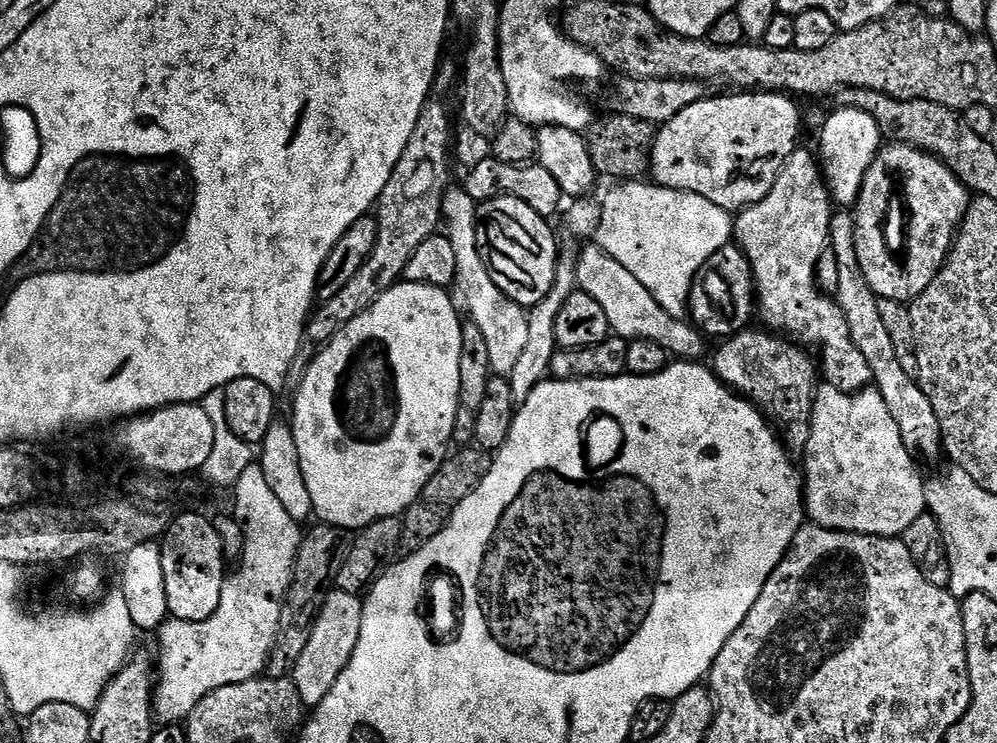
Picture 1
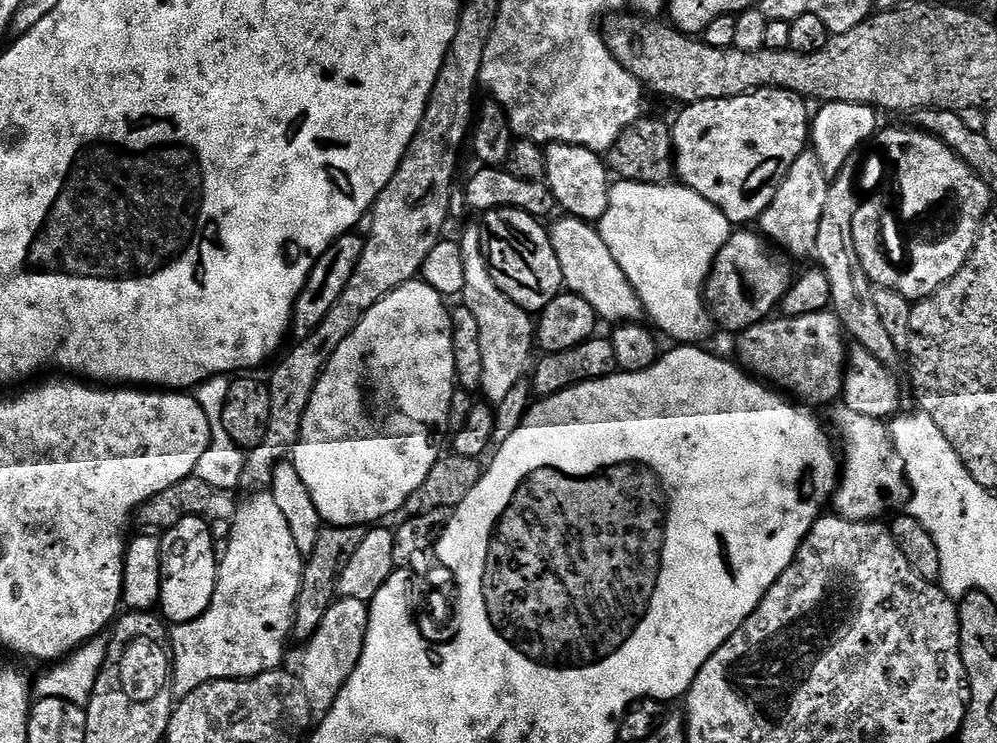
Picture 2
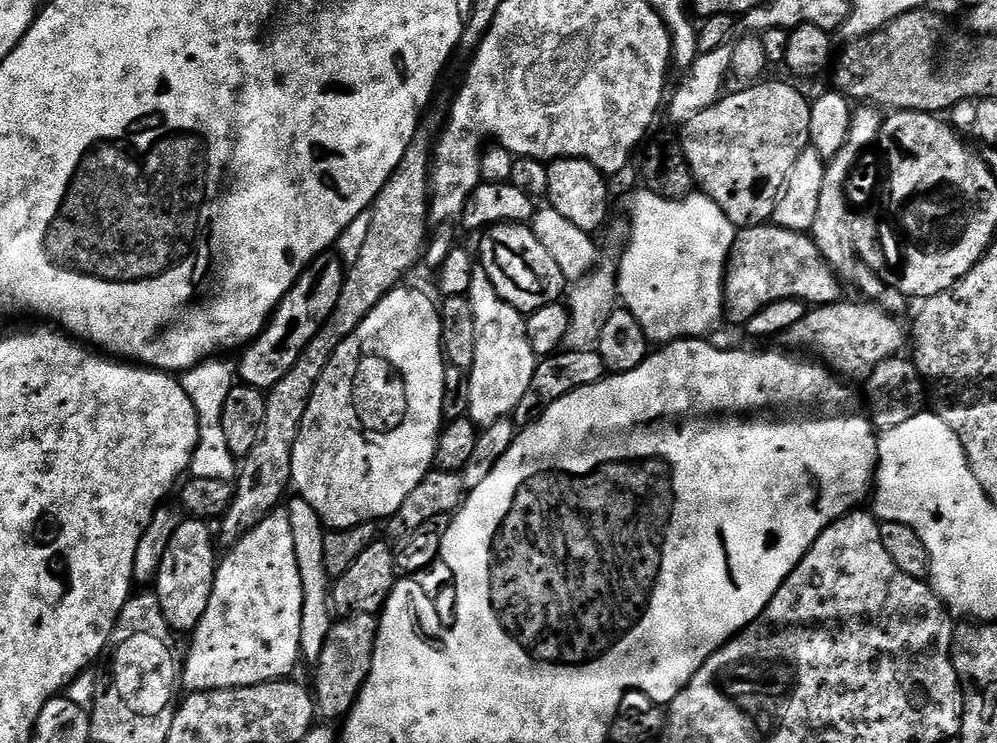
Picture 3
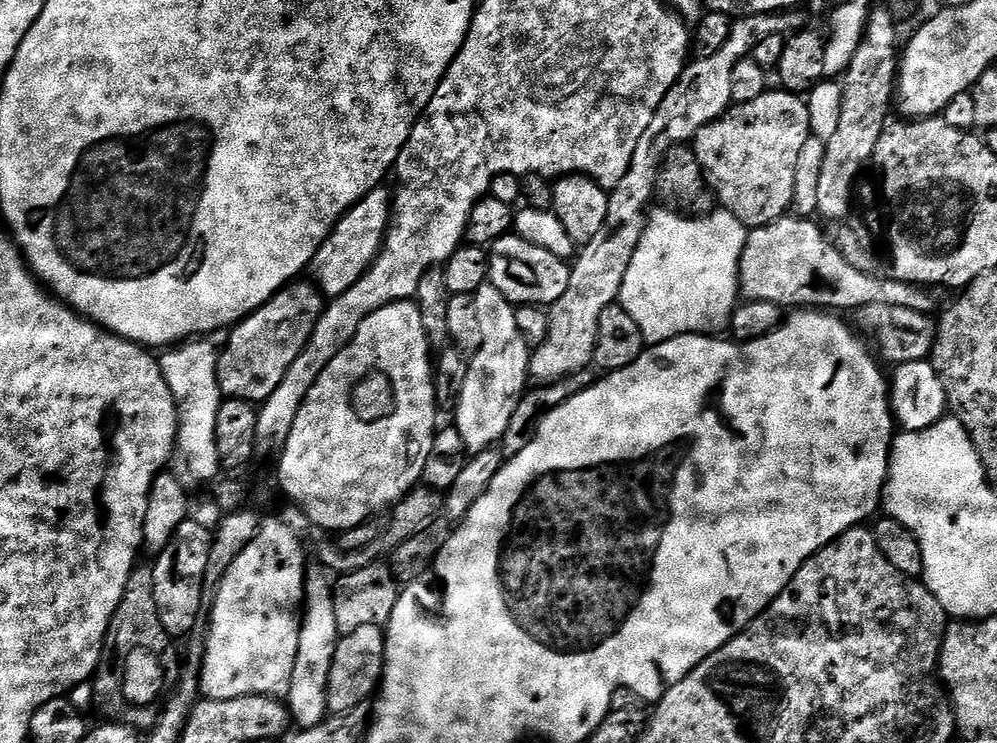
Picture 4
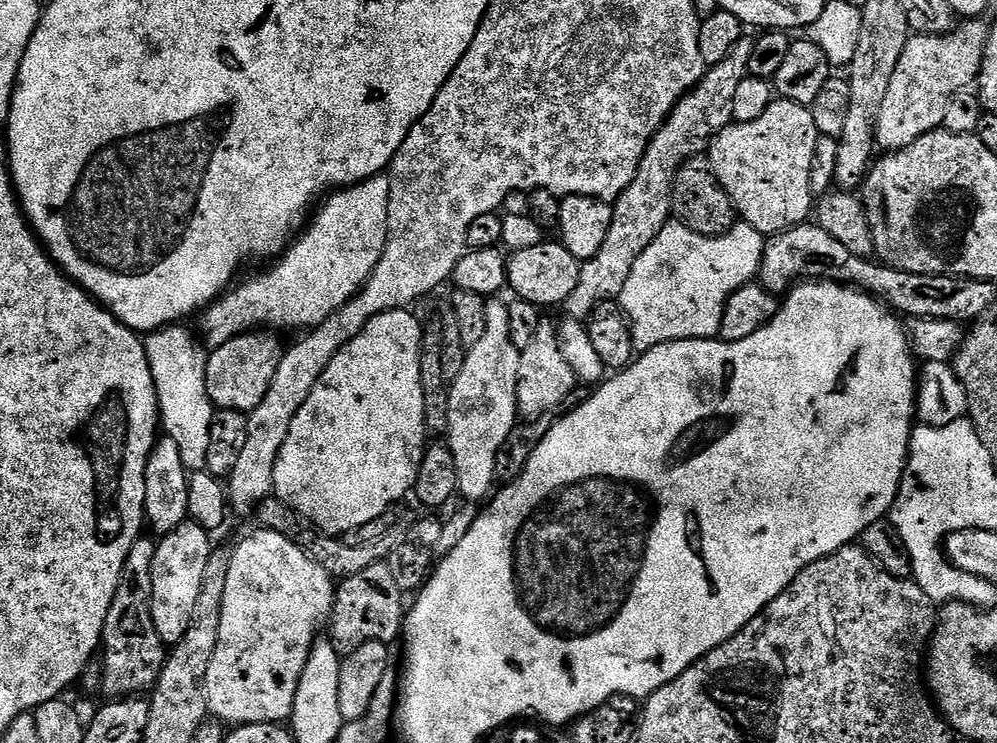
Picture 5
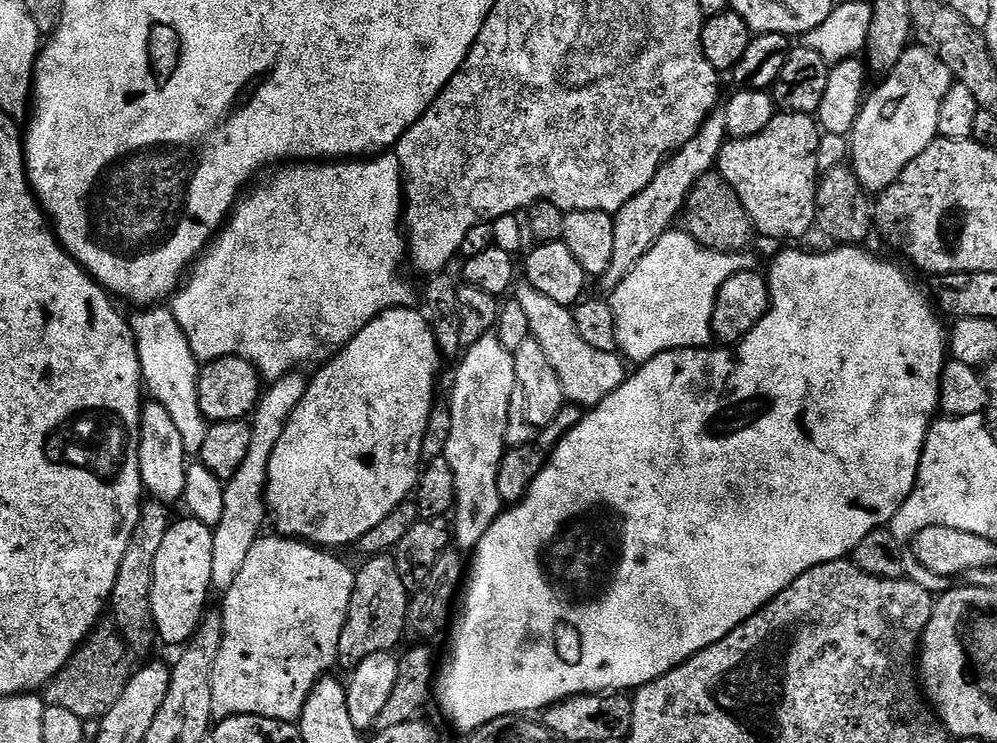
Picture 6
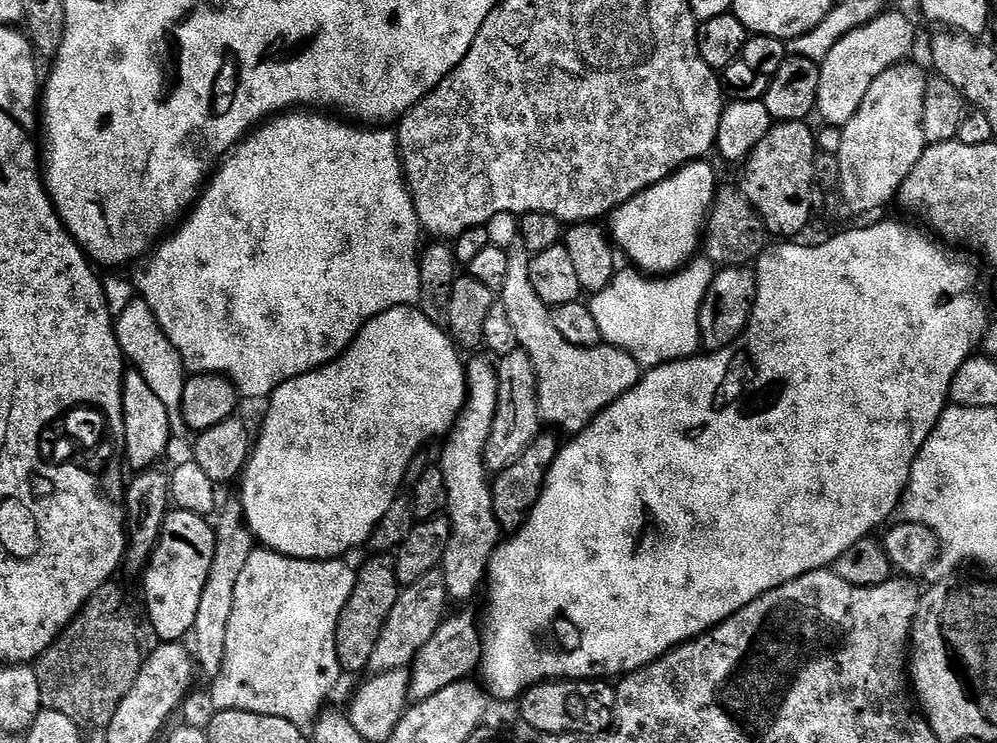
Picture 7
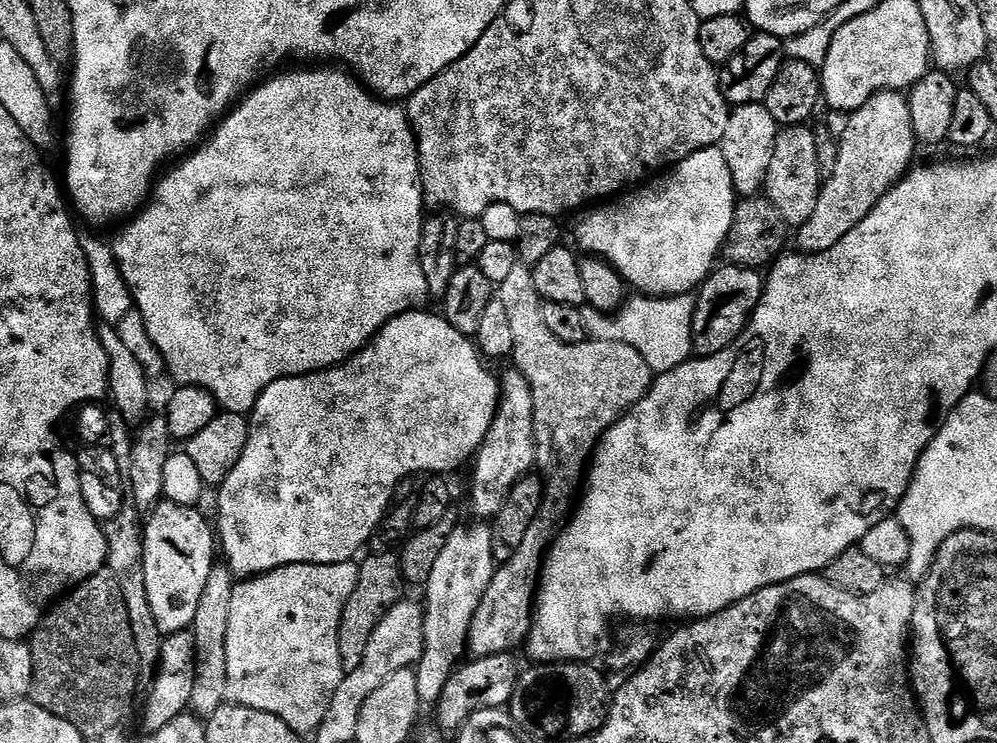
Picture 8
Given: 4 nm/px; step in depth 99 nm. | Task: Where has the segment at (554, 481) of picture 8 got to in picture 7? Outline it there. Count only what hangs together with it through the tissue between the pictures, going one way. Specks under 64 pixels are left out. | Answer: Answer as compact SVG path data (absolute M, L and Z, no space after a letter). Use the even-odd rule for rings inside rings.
M517 239L506 251L510 270L506 270L502 302L506 306L506 314L510 314L514 334L518 334L520 348L532 359L536 371L541 421L545 425L553 424L567 434L581 432L596 415L609 408L638 383L642 375L641 366L621 348L579 348L566 342L566 338L558 334L558 326L554 326L549 305L544 304L538 294L534 294L528 265L530 253L526 250L526 242ZM456 612L445 615L444 621L434 630L430 642L418 650L410 665L408 677L408 699L415 702L425 700L438 690L446 690L459 680L469 679L480 667L484 658L484 638L481 625L476 625L476 616L472 612Z

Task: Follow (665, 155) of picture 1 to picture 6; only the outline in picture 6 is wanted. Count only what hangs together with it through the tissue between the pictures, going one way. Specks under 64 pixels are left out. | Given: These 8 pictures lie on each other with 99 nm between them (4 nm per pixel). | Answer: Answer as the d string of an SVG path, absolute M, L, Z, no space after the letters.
M785 112L772 117L764 130L750 138L729 139L720 151L718 171L742 202L753 229L772 240L800 242L816 223L816 155L822 129L812 116Z

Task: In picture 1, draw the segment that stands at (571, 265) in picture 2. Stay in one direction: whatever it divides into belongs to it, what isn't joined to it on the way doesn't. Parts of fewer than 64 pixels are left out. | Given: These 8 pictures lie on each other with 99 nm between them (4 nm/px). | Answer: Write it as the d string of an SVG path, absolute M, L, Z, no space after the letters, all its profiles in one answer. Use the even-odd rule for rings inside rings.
M584 246L579 249L576 258L576 282L579 291L590 294L598 306L606 313L606 322L610 322L612 332L621 336L629 342L634 340L645 340L646 342L658 342L662 350L666 350L669 357L680 360L699 361L704 352L706 337L695 324L687 319L671 316L658 306L654 294L622 266L610 254L606 254L599 246ZM592 247L592 248L588 248Z

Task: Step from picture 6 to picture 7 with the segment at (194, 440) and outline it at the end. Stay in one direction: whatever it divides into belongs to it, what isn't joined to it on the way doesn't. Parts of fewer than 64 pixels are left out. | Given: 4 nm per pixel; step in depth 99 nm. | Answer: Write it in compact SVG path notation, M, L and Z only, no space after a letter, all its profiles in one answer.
M134 298L130 302L130 306L126 306L126 310L122 310L122 314L115 317L114 323L116 337L121 350L124 351L127 363L135 372L142 374L142 378L146 378L150 390L154 390L154 395L162 401L162 406L166 406L166 410L170 414L173 437L180 438L180 435L185 435L188 427L180 407L182 406L186 369L178 350L170 342L170 338L166 338L162 326L158 326L158 318L154 318L154 314L145 300Z

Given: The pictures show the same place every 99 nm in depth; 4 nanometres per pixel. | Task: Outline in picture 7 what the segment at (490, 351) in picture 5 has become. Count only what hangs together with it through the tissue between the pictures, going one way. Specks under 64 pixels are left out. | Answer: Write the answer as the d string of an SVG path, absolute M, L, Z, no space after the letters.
M488 360L467 361L468 400L456 419L456 425L443 441L444 453L438 461L448 491L446 515L452 522L452 537L446 546L442 571L449 597L456 599L457 596L460 600L470 599L479 588L481 591L488 574L488 564L502 540L502 525L492 501L490 473L484 463L484 451L494 426L494 414L498 410L500 385L497 365Z

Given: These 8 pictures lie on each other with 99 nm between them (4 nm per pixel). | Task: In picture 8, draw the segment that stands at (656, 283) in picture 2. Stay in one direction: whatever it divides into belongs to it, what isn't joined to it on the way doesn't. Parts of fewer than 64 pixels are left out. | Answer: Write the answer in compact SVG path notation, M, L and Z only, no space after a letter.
M632 294L625 299L624 303L620 305L619 308L616 309L615 313L612 315L608 314L600 314L595 318L596 324L589 323L586 328L587 335L591 337L593 340L613 340L614 342L622 342L626 346L630 346L634 350L638 350L638 354L642 354L642 358L646 360L646 366L650 366L650 370L653 374L659 374L661 372L669 372L670 370L674 370L678 366L682 366L685 362L690 359L693 355L692 351L692 315L694 314L694 310L696 309L696 301L693 299L691 295L689 296L672 296L676 294L668 294L665 300L655 300L655 295L652 294Z

